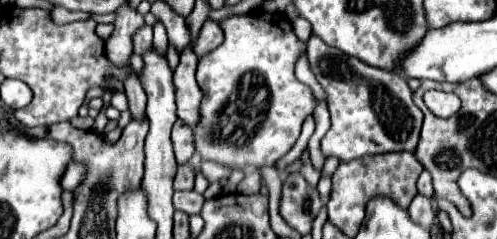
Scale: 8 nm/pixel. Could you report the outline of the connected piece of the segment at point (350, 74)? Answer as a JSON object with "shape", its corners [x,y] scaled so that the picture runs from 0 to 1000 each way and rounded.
{"shape":[[[632,142],[616,176],[616,226],[636,335],[652,368],[668,485],[668,527],[644,594],[652,661],[680,661],[684,678],[696,678],[740,644],[797,628],[829,636],[837,619],[849,469],[829,427],[829,377],[821,368],[817,326],[696,234],[688,209],[652,184]]]}

